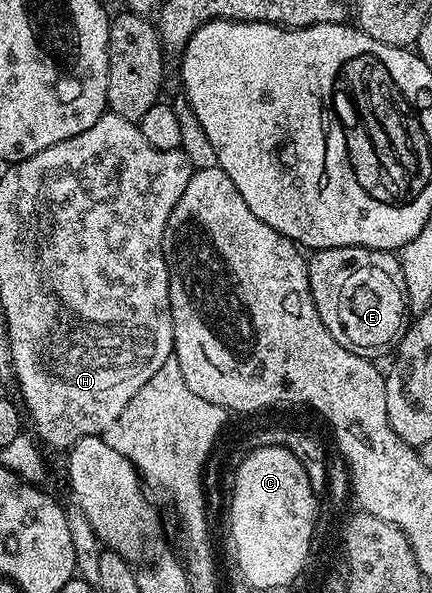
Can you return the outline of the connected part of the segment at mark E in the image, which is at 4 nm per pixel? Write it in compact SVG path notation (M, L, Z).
M361 246L318 250L311 257L307 259L310 292L314 296L318 316L322 316L322 324L326 324L330 336L334 336L334 340L338 340L342 348L373 360L379 359L379 354L384 354L387 350L388 353L395 351L410 325L408 290L404 286L404 273L399 257L387 250L371 250Z

